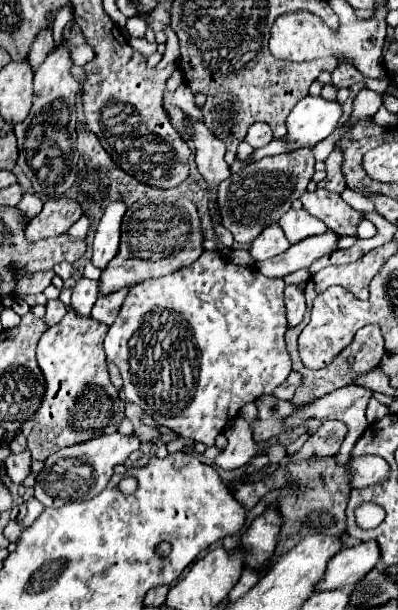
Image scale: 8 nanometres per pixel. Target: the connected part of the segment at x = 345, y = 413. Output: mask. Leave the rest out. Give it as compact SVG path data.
M363 385L341 387L341 389L329 393L321 399L315 399L311 405L297 411L293 417L287 419L287 425L297 427L307 417L343 421L349 427L347 441L343 441L343 445L339 449L339 455L337 455L337 463L343 465L351 455L353 445L357 443L357 439L361 437L361 433L369 425L369 421L365 417L365 411L367 411L367 403L369 403L371 397L373 397L373 391L363 387Z

